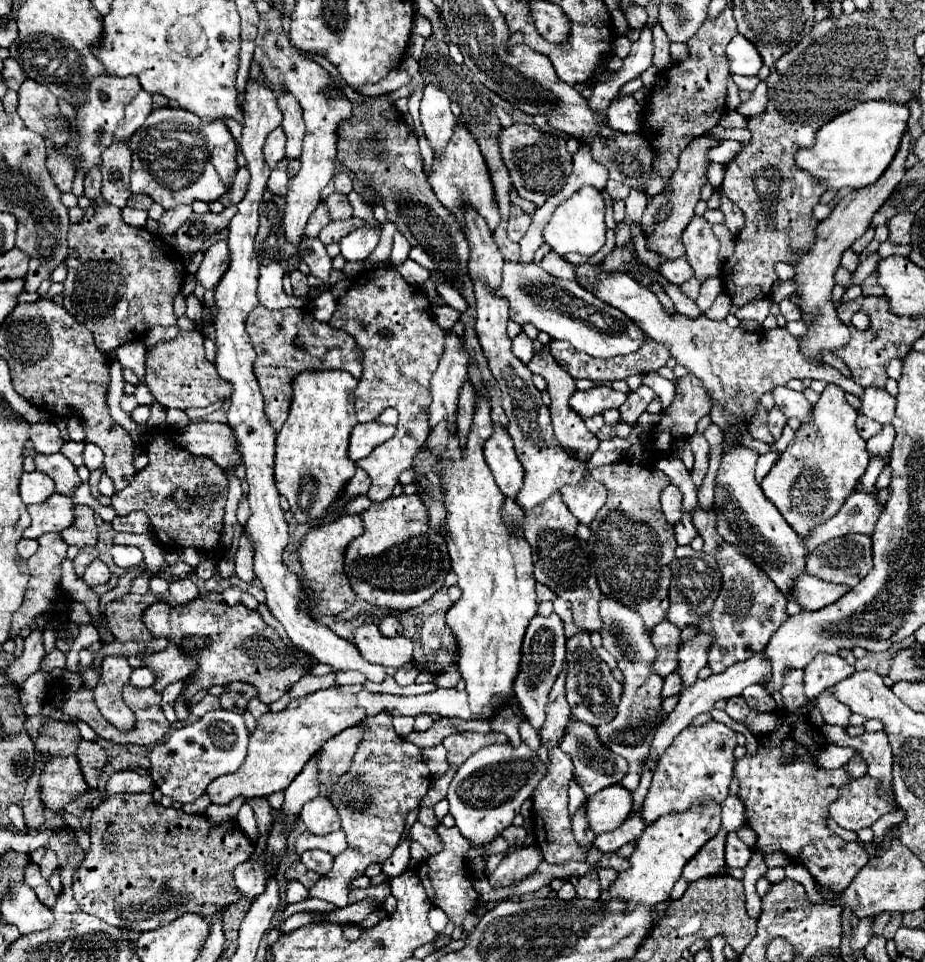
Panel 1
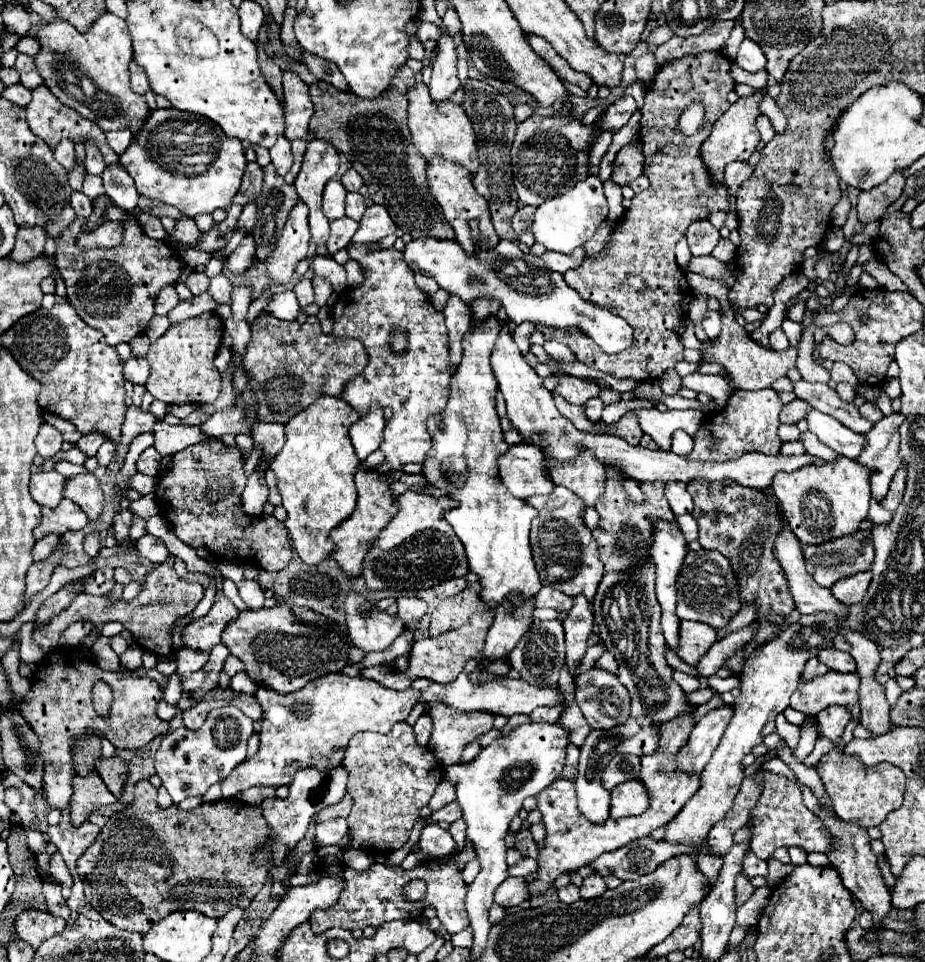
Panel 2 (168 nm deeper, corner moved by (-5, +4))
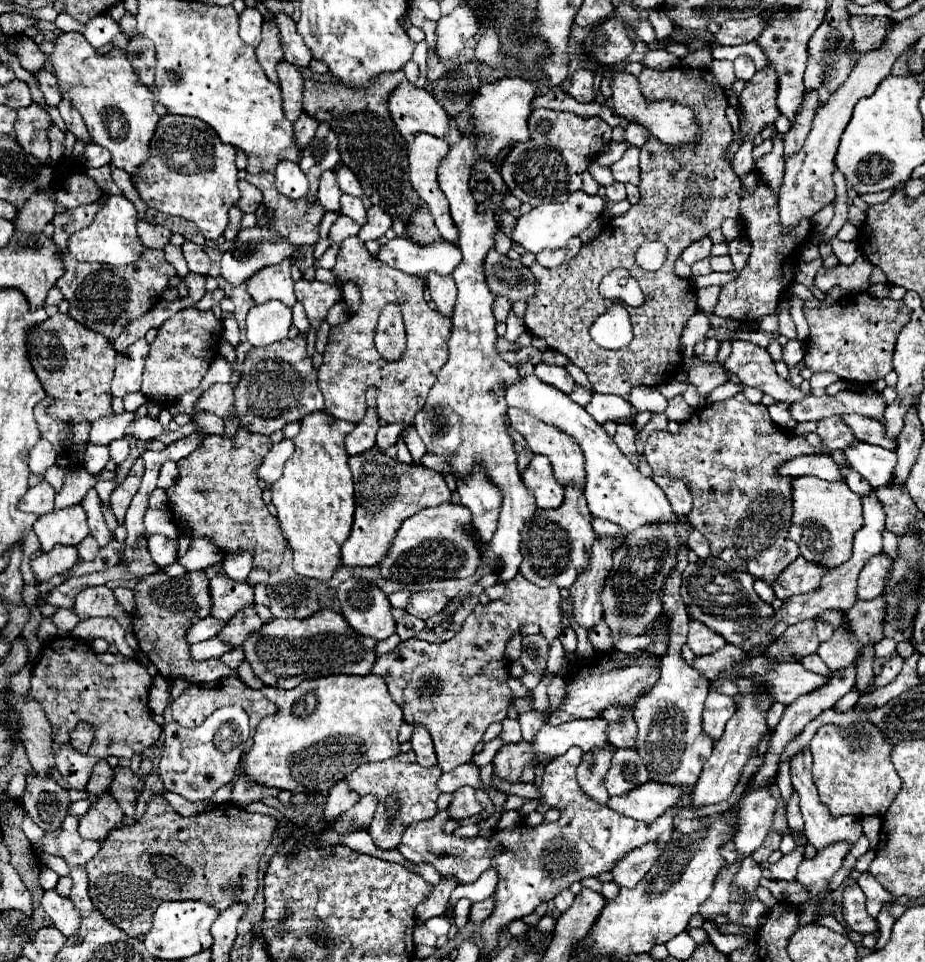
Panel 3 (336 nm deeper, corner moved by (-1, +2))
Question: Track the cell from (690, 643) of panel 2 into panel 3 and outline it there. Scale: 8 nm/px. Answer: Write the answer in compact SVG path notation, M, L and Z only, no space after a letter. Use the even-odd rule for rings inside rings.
M692 621L692 623L690 623L688 647L690 647L696 655L714 653L714 651L722 649L724 645L726 645L726 641L722 639L722 635L718 635L718 633L712 631L710 627L706 627L704 623L698 623L698 621Z

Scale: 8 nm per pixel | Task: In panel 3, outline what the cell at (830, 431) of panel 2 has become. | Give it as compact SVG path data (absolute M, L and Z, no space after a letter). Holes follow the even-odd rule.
M854 443L844 451L852 469L856 469L874 489L894 483L896 453L868 443Z

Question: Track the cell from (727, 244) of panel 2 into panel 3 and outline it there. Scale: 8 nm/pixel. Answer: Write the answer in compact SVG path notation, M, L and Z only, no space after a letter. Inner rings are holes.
M724 255L724 257L710 257L710 263L712 263L712 271L720 271L720 273L734 271L732 259L728 255Z

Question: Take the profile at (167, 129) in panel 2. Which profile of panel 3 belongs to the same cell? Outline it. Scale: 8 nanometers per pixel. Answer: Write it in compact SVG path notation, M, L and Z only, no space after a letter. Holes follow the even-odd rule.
M166 115L160 119L158 131L152 139L150 159L142 165L142 181L134 179L134 185L138 187L138 193L142 195L142 199L146 201L148 207L168 213L168 215L184 217L184 219L196 223L206 239L218 239L228 225L230 207L234 207L236 201L240 199L238 169L234 165L234 157L236 157L236 149L232 145L222 143L216 137L216 133L200 119Z

